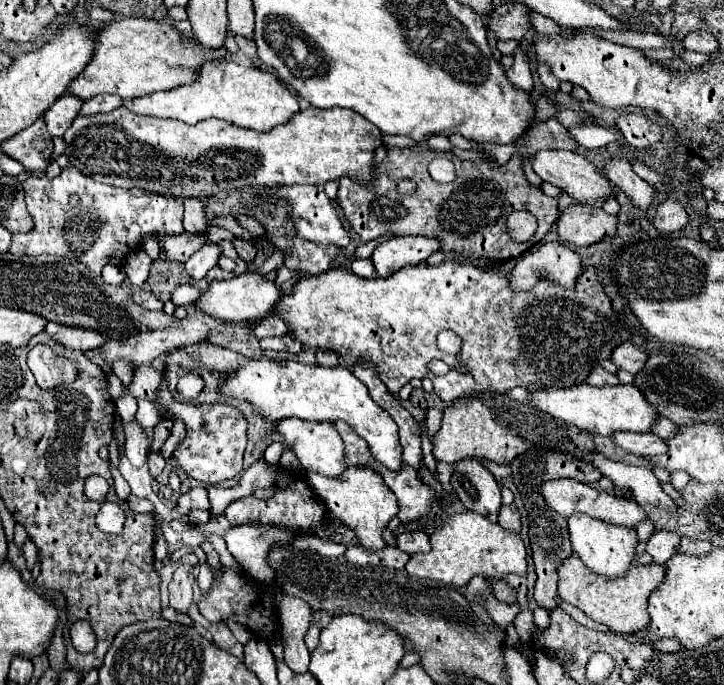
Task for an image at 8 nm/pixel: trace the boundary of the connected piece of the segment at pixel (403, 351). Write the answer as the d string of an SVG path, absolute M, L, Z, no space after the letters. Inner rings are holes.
M445 260L439 266L417 264L391 274L389 278L371 280L359 278L345 268L337 268L319 276L301 278L291 294L281 294L271 314L283 320L289 326L291 336L305 348L333 350L341 356L347 368L355 366L359 360L373 360L377 374L391 394L397 394L413 378L433 378L435 394L445 402L467 398L479 390L507 392L515 386L527 384L547 384L557 388L581 384L593 366L609 358L613 348L629 338L629 332L623 330L609 298L603 294L593 268L587 268L571 290L551 284L551 280L541 280L531 292L511 292L507 274L505 266L501 272L497 264L491 268L477 268L455 260ZM441 330L453 330L461 338L459 354L445 354L437 348L437 334ZM433 358L443 360L449 366L445 376L437 378L429 372L427 364Z

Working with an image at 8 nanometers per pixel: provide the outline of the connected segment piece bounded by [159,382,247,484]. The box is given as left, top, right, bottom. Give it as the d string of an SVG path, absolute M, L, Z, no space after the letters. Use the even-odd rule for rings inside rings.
M161 382L159 388L159 402L169 408L169 412L185 422L187 438L181 442L181 446L175 450L173 458L179 466L185 468L185 472L207 484L219 484L223 480L229 480L239 474L243 466L243 450L247 444L247 420L243 414L239 414L235 408L227 404L207 404L207 406L193 406L191 402L177 402L169 390L167 384Z

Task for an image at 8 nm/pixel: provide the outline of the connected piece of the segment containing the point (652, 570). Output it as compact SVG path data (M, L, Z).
M575 554L563 560L557 572L559 572L559 596L565 602L581 608L591 620L605 624L607 628L617 630L617 632L637 632L649 624L647 598L657 588L657 584L661 584L665 576L663 566L637 564L637 566L631 566L619 578L603 578L603 576L595 576L593 572L589 572L579 560L579 556Z

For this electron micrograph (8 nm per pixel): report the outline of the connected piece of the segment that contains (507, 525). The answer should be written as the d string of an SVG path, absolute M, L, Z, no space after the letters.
M515 504L501 506L501 510L499 510L499 526L503 530L509 530L509 532L519 532L521 530L521 520L519 520L519 512L517 512Z

